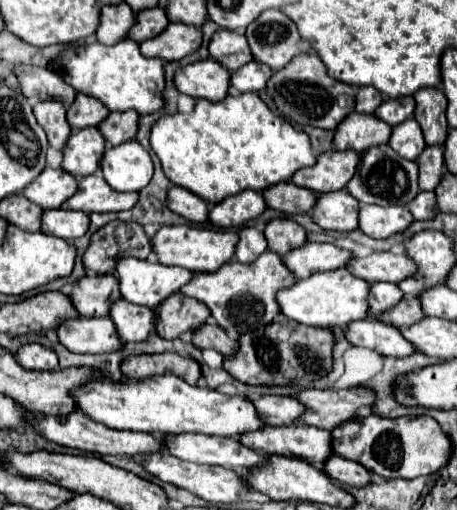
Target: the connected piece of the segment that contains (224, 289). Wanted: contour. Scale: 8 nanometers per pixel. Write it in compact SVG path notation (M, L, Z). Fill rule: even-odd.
M267 250L251 264L241 264L237 260L231 260L215 274L195 272L191 282L181 290L181 294L193 296L203 304L207 304L213 320L221 328L225 328L225 332L231 338L239 338L243 332L271 324L271 320L279 314L275 292L279 292L279 288L291 288L295 280L297 280L295 274L287 270L287 266L283 264L283 258Z

